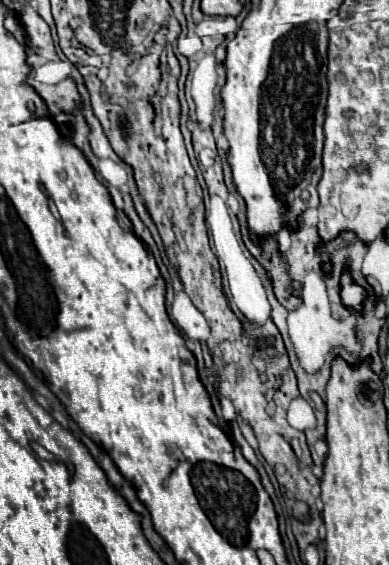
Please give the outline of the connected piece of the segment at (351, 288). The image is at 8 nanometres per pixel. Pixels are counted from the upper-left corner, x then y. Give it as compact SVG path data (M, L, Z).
M343 272L343 278L341 278L341 300L343 300L343 304L349 308L361 308L363 298L365 298L365 290L351 280L349 272Z

